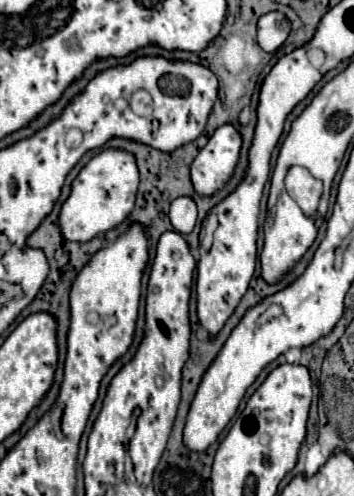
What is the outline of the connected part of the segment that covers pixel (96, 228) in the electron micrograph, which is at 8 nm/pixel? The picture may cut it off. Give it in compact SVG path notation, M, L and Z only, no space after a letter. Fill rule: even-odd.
M105 149L95 155L73 179L71 193L59 214L61 235L69 241L91 241L93 237L119 225L135 205L135 191L139 187L139 169L129 151Z

